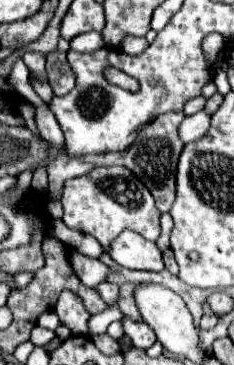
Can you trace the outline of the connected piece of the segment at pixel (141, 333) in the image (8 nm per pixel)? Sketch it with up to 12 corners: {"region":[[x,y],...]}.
{"region":[[124,319],[124,333],[134,347],[148,349],[156,335],[142,321]]}

